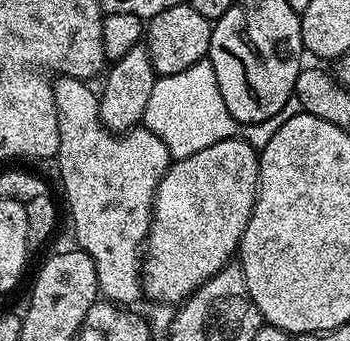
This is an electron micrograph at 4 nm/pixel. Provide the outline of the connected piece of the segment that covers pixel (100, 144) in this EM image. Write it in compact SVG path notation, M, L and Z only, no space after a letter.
M57 77L54 82L56 91L56 111L60 117L60 153L58 155L61 164L61 178L59 185L64 186L64 194L68 197L68 210L72 213L72 226L76 229L75 245L79 249L85 250L94 260L95 271L98 272L98 288L101 295L107 301L114 302L118 306L125 308L131 307L132 302L136 302L142 298L142 255L146 250L148 240L148 230L152 226L152 205L156 199L158 192L158 184L162 180L162 176L166 176L168 167L172 165L174 159L172 154L166 148L166 144L162 144L162 140L158 140L158 136L154 136L154 132L143 128L133 128L123 131L119 134L108 130L102 124L100 119L100 99L95 89L91 90L89 83L82 78L66 78Z

